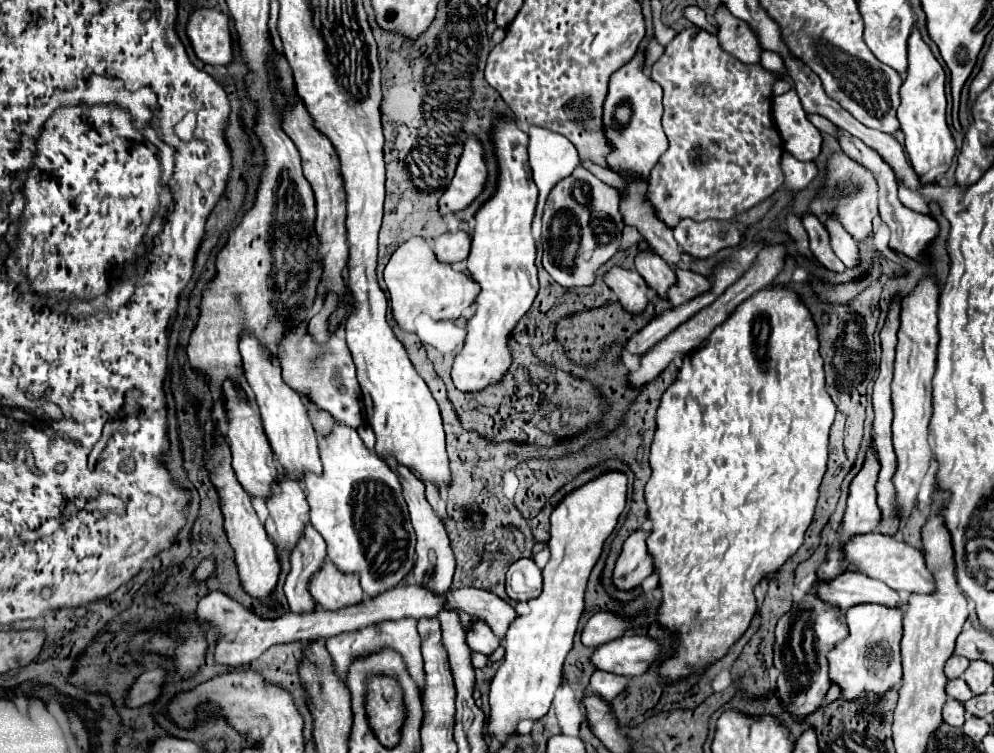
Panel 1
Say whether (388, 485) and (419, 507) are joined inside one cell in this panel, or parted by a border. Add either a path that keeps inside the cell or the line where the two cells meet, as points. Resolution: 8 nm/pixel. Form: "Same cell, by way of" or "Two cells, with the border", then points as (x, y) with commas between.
Two cells, with the border (382, 458), (382, 461), (386, 462), (386, 465), (390, 467), (399, 479), (402, 495), (409, 509), (410, 521), (416, 532), (416, 560), (413, 571)

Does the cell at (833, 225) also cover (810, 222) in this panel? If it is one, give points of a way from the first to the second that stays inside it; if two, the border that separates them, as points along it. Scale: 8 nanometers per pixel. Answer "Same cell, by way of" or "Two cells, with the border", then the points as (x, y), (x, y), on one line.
Two cells, with the border (825, 224), (825, 228), (827, 228), (830, 236), (832, 249), (847, 268)

